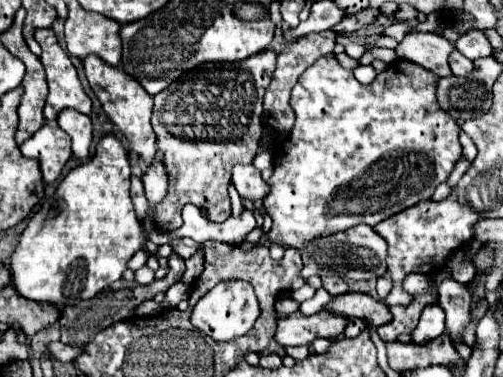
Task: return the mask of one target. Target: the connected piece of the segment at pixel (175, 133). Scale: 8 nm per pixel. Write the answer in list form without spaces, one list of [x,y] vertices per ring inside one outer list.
[[[261,51],[243,63],[207,63],[207,67],[197,67],[171,83],[171,87],[163,89],[155,95],[155,107],[151,125],[157,135],[157,147],[163,153],[163,165],[169,177],[169,191],[163,203],[157,205],[155,223],[161,231],[173,231],[181,227],[181,207],[185,203],[193,203],[197,207],[207,207],[209,219],[223,223],[231,217],[231,199],[229,199],[229,183],[231,169],[237,163],[251,163],[259,151],[259,139],[263,135],[263,95],[271,83],[271,75],[275,71],[273,51]]]

